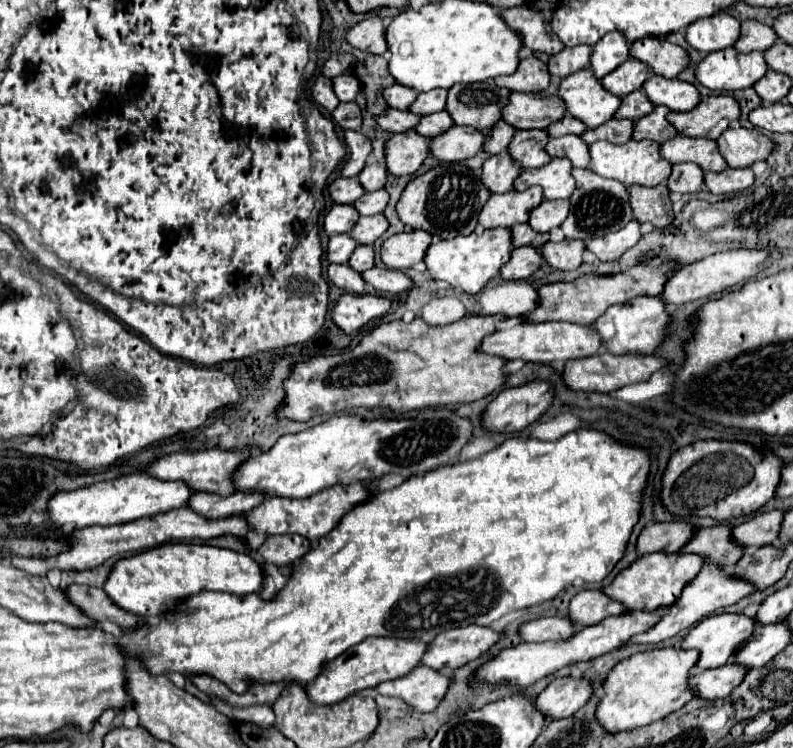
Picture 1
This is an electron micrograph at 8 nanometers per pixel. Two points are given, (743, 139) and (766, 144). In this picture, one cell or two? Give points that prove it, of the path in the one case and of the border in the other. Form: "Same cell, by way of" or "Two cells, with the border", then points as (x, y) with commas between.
Same cell, by way of (760, 138)

